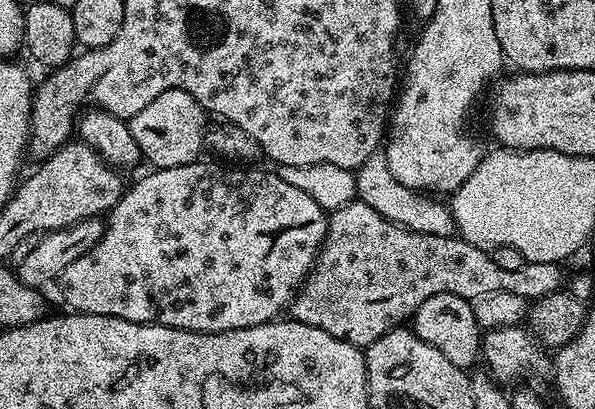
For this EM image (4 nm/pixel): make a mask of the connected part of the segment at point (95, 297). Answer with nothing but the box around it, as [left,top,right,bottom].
[59,161,329,331]

